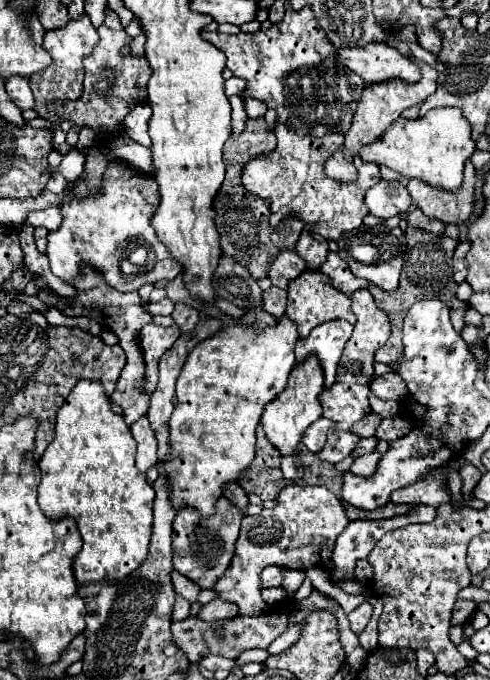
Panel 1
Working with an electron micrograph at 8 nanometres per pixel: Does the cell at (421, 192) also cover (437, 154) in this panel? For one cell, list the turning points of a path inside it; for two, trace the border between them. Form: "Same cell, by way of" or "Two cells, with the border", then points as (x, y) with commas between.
Two cells, with the border (407, 180), (420, 179), (430, 186), (442, 187), (442, 190), (455, 192), (463, 182), (465, 163), (470, 160)

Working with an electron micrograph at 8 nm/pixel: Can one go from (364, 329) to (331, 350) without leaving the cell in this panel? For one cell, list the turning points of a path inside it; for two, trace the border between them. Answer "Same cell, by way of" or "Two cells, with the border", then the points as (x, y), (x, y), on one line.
Two cells, with the border (324, 388), (332, 387), (335, 382), (337, 365), (347, 341), (349, 341), (353, 334), (354, 324)

